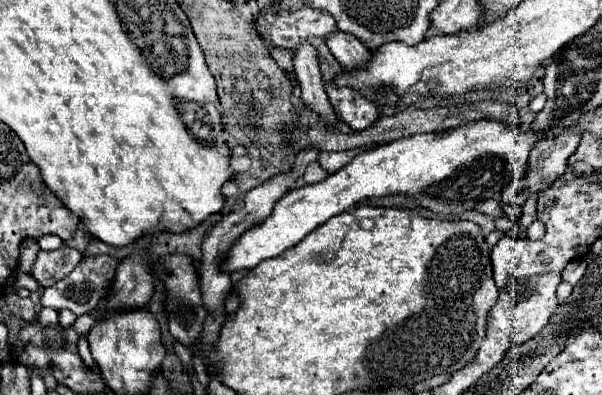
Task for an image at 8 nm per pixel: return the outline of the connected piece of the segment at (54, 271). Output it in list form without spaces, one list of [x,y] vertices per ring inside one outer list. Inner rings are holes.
[[[61,246],[53,252],[39,252],[37,262],[33,266],[33,278],[41,286],[53,286],[57,280],[65,278],[83,258],[83,254],[77,248]]]

